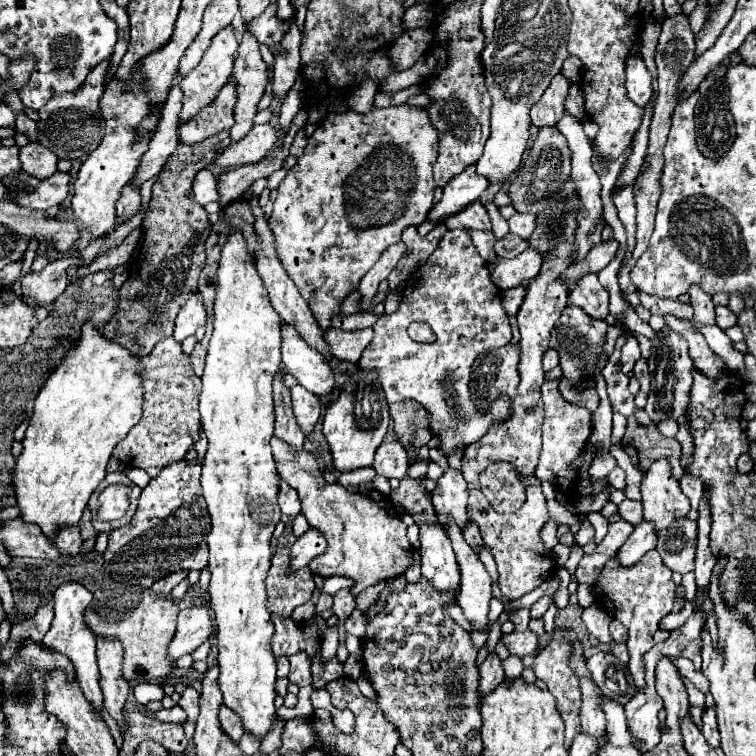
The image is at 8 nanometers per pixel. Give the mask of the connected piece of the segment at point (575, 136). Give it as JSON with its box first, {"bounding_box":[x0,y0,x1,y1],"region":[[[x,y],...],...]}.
{"bounding_box":[558,114,602,258],"region":[[[564,114],[564,118],[558,122],[558,130],[568,138],[568,146],[572,150],[572,178],[574,178],[574,184],[576,184],[576,190],[578,190],[578,196],[580,196],[580,214],[578,214],[578,230],[576,230],[576,246],[580,250],[580,258],[584,258],[584,254],[590,250],[590,242],[588,242],[588,234],[592,234],[598,218],[602,216],[602,200],[600,200],[600,178],[598,174],[594,172],[592,168],[592,148],[588,144],[588,136],[584,134],[582,130],[582,124],[570,116],[570,114]]]}

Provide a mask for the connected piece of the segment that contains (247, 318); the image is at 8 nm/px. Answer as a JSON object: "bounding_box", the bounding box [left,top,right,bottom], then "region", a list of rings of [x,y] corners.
{"bounding_box":[200,230,280,738],"region":[[[240,230],[232,232],[222,248],[222,258],[220,258],[220,268],[218,268],[218,292],[216,292],[216,300],[214,300],[214,332],[212,332],[212,338],[208,342],[208,356],[206,356],[206,370],[204,370],[204,376],[202,376],[202,394],[200,394],[200,416],[202,416],[202,426],[204,426],[204,432],[206,432],[206,438],[208,438],[208,452],[204,456],[204,462],[202,462],[202,490],[204,490],[204,498],[206,498],[206,504],[208,504],[208,512],[210,512],[210,518],[212,518],[212,532],[208,534],[208,548],[210,548],[210,572],[212,572],[212,578],[210,578],[210,608],[214,610],[216,614],[216,624],[218,624],[218,664],[220,664],[220,678],[218,678],[218,686],[224,694],[224,704],[234,710],[242,722],[244,722],[244,728],[246,732],[252,732],[260,738],[264,738],[272,726],[272,720],[274,720],[274,714],[276,714],[276,708],[274,708],[274,698],[276,698],[276,692],[274,692],[274,682],[276,682],[276,660],[272,656],[272,650],[270,650],[270,638],[274,634],[274,624],[270,620],[270,612],[266,610],[266,588],[264,588],[264,580],[266,580],[266,574],[268,574],[268,568],[270,568],[270,560],[272,560],[272,546],[270,546],[270,538],[272,538],[272,532],[276,528],[276,524],[280,522],[280,506],[278,506],[278,490],[280,490],[280,476],[278,476],[278,470],[276,470],[276,464],[274,464],[274,458],[272,458],[272,450],[270,450],[270,438],[274,434],[274,402],[272,402],[272,380],[274,380],[274,374],[280,366],[280,316],[278,312],[272,308],[270,304],[270,298],[268,298],[268,292],[262,284],[262,278],[260,274],[256,272],[256,264],[252,260],[252,254],[248,252],[248,246],[246,246],[246,240],[242,236]]]}

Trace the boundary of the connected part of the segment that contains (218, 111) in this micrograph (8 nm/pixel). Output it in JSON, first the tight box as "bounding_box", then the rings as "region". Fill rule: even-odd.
{"bounding_box":[178,80,236,144],"region":[[[230,80],[220,90],[218,98],[200,112],[200,116],[196,116],[194,120],[190,120],[188,124],[182,124],[178,128],[180,140],[184,144],[194,144],[194,142],[206,140],[208,136],[214,136],[222,130],[230,130],[234,124],[234,120],[232,120],[234,104],[236,104],[236,90]]]}

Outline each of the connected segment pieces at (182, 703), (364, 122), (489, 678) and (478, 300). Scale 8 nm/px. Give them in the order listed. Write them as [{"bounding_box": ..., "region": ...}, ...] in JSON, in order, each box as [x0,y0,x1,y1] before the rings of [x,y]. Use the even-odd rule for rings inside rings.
[{"bounding_box":[178,686,200,722],"region":[[[188,686],[188,688],[180,694],[180,700],[178,700],[178,706],[186,710],[190,722],[196,722],[196,716],[198,716],[198,696],[200,696],[200,694],[198,694],[192,686]]]},{"bounding_box":[270,106,438,332],"region":[[[392,106],[372,108],[366,114],[354,110],[328,114],[310,136],[298,164],[278,186],[274,210],[270,214],[270,230],[276,236],[280,260],[308,302],[322,332],[332,328],[332,318],[340,314],[340,306],[348,294],[358,290],[364,274],[376,264],[380,252],[396,244],[402,230],[426,222],[434,200],[432,164],[436,162],[438,132],[432,128],[424,108]]]},{"bounding_box":[480,654,504,696],"region":[[[490,654],[490,656],[480,664],[480,694],[486,696],[486,694],[492,692],[502,680],[504,680],[502,660],[498,658],[498,654]]]},{"bounding_box":[358,229,512,456],"region":[[[468,229],[450,230],[442,238],[442,246],[438,246],[434,254],[426,260],[426,264],[422,264],[416,270],[416,274],[412,274],[406,280],[400,308],[394,314],[382,314],[378,318],[378,322],[374,324],[374,340],[366,346],[358,362],[358,366],[362,368],[370,368],[370,370],[374,368],[378,372],[378,380],[390,404],[400,400],[414,400],[426,410],[430,432],[440,440],[438,450],[444,456],[450,456],[454,450],[464,450],[466,446],[478,442],[480,436],[484,436],[494,424],[500,424],[510,416],[510,404],[506,404],[506,400],[510,400],[508,396],[502,396],[500,402],[496,402],[496,406],[488,408],[488,412],[482,414],[470,400],[470,388],[468,388],[470,366],[476,360],[476,356],[488,348],[498,348],[512,340],[508,314],[500,304],[500,290],[494,288],[488,268],[490,268],[488,262],[478,254],[476,246],[472,244]],[[412,322],[430,324],[436,334],[436,342],[434,344],[412,342],[406,332]]]}]

